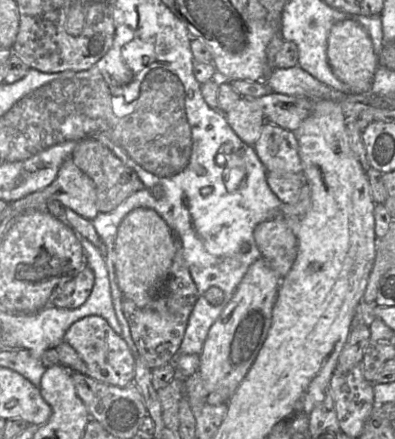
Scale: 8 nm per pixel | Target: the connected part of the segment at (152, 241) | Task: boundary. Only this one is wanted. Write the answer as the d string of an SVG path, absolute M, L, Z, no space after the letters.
M140 207L126 215L118 227L114 247L116 279L124 299L145 307L154 303L155 298L164 295L178 249L178 240L155 210Z

